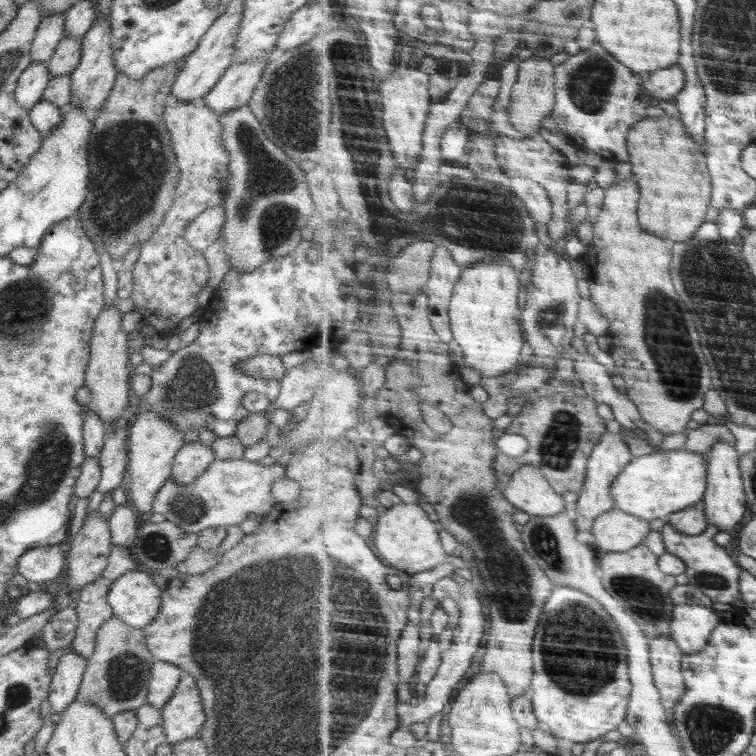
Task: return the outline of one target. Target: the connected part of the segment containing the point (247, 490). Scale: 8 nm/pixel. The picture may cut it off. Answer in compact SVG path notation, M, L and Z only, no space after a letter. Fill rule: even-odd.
M244 457L239 459L216 460L196 480L190 484L179 485L172 476L168 477L158 489L152 505L152 512L162 514L170 522L173 522L184 532L196 532L210 527L240 525L244 520L257 514L266 513L275 505L276 499L272 495L272 484L277 478L285 476L285 467L276 462L272 465L250 462Z

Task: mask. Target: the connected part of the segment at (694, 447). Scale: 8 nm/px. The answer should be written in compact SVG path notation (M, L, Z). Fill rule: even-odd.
M711 420L702 424L698 429L689 432L689 440L685 449L698 454L710 456L714 446L720 442L728 442L732 446L738 444L732 430L725 425L724 421Z

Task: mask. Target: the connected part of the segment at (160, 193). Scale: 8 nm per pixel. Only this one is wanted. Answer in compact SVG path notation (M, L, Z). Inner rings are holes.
M171 62L140 80L119 72L104 108L88 112L93 124L88 143L89 183L78 218L98 252L104 249L114 260L123 259L136 242L142 245L150 239L171 207L179 168L163 112L179 69Z

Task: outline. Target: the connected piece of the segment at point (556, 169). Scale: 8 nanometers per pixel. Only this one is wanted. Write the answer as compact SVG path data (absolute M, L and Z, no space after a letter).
M497 134L497 153L502 170L510 177L518 174L539 182L550 193L553 202L554 220L549 222L549 232L552 237L559 237L569 233L569 216L571 215L570 204L568 204L568 188L572 184L570 179L570 168L573 164L568 163L566 156L556 150L544 136L526 137L524 139L510 138L504 134Z

